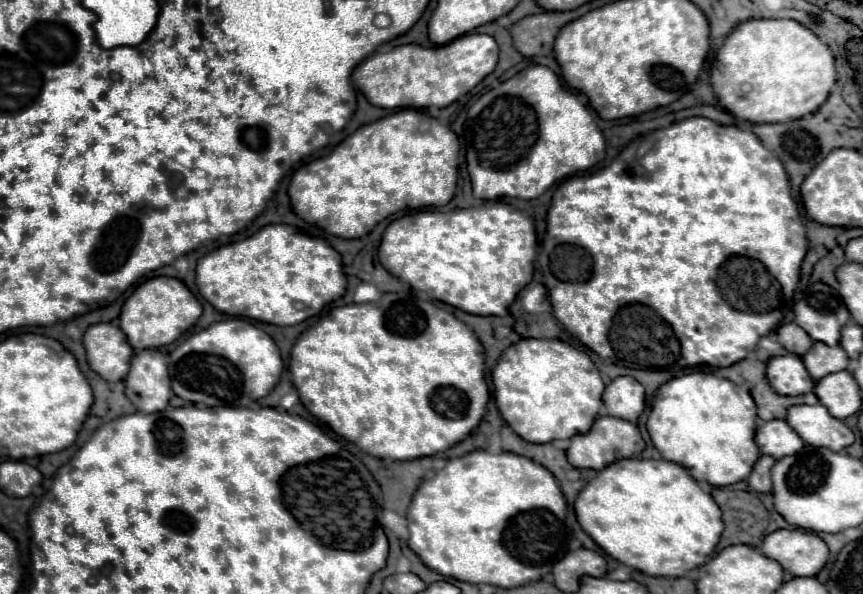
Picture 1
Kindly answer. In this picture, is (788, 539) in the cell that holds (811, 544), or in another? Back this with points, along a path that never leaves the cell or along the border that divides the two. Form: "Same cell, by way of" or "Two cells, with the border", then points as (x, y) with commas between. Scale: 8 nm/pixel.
Same cell, by way of (800, 543)

